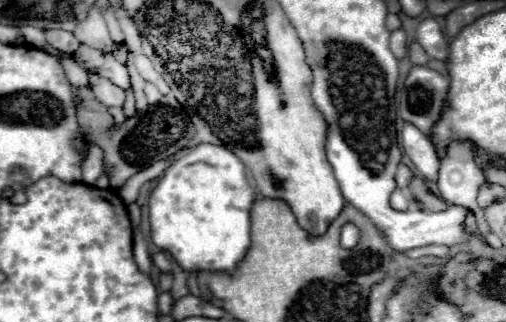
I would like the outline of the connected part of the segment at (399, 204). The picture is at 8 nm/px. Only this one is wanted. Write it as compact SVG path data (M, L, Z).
M396 188L394 194L392 194L392 206L394 206L396 210L408 210L408 208L410 208L410 198L408 198L408 194L402 192L400 188Z

